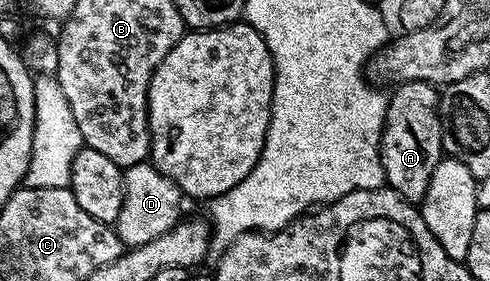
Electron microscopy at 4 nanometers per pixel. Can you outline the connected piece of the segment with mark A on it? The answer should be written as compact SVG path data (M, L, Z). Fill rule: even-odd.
M410 80L398 85L387 101L383 137L379 143L386 187L401 194L401 198L410 204L418 205L429 190L433 170L437 170L444 156L440 89L424 80Z

